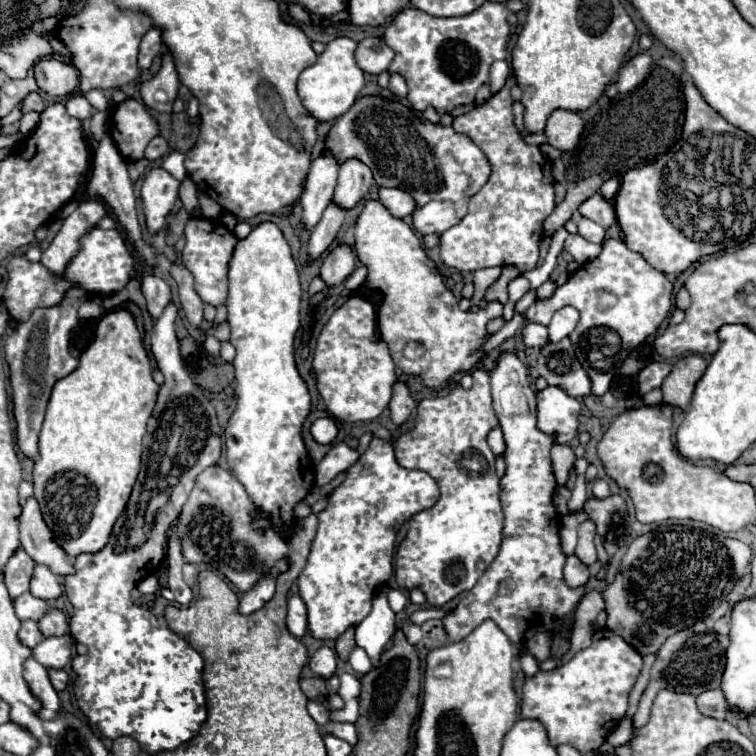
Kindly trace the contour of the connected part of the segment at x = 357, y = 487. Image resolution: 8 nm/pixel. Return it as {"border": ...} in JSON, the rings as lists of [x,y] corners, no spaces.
{"border":[[[377,437],[371,439],[367,451],[359,457],[359,461],[353,467],[347,469],[345,481],[329,497],[327,509],[317,515],[319,519],[317,537],[313,541],[307,565],[297,579],[299,595],[309,611],[309,633],[313,637],[323,641],[337,639],[351,625],[361,623],[361,619],[369,615],[369,607],[373,595],[377,593],[377,587],[381,587],[381,583],[387,583],[393,573],[391,559],[399,527],[407,519],[411,519],[417,511],[433,507],[437,499],[439,499],[439,487],[435,479],[431,479],[425,471],[411,471],[401,467],[389,443]]]}

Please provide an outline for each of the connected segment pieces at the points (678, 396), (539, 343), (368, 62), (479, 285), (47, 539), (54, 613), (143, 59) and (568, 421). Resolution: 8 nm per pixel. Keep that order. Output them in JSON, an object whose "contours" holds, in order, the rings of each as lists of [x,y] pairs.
{"contours":[[[[701,355],[681,357],[673,365],[673,371],[665,379],[665,383],[661,385],[663,401],[671,407],[679,407],[687,411],[693,397],[693,389],[701,379],[701,375],[705,373],[705,369],[707,369],[707,361]]],[[[527,321],[527,323],[523,325],[521,339],[523,339],[525,347],[543,347],[543,345],[549,341],[549,337],[547,337],[547,327],[545,327],[545,325],[539,325],[539,323]]],[[[365,37],[363,41],[359,41],[357,51],[355,51],[355,59],[357,65],[371,75],[379,75],[381,71],[385,71],[389,67],[389,63],[393,61],[393,49],[385,45],[383,39],[379,37]]],[[[489,267],[489,269],[477,269],[477,271],[475,271],[475,275],[473,275],[475,295],[471,297],[471,303],[473,303],[473,305],[478,306],[479,301],[483,299],[485,291],[487,291],[487,287],[489,287],[489,285],[493,285],[493,283],[497,281],[497,275],[499,275],[497,267]]],[[[29,497],[21,513],[21,545],[25,553],[39,565],[47,565],[57,575],[73,573],[73,561],[57,547],[49,527],[41,519],[37,501]]],[[[51,609],[41,621],[39,621],[39,631],[43,633],[43,637],[59,637],[67,633],[67,619],[65,613],[59,609]]],[[[151,29],[147,31],[147,35],[141,41],[141,51],[139,51],[139,67],[141,69],[149,69],[153,63],[153,57],[159,53],[159,49],[163,47],[161,41],[161,31],[159,29]]],[[[547,387],[537,393],[537,427],[557,437],[557,443],[569,443],[577,437],[581,403],[565,395],[559,387]]]]}

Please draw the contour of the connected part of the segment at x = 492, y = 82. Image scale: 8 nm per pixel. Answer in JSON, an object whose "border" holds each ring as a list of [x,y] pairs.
{"border":[[[495,61],[491,65],[491,75],[489,75],[489,87],[491,87],[491,93],[495,95],[509,79],[509,65],[505,61]]]}

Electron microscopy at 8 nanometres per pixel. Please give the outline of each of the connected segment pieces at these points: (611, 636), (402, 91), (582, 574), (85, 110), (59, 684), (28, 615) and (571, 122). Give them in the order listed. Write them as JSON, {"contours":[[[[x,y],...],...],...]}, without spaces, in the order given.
{"contours":[[[[607,627],[597,629],[593,635],[593,643],[581,649],[577,655],[573,655],[565,665],[555,667],[553,671],[537,671],[533,677],[525,681],[521,717],[539,719],[545,725],[553,747],[567,743],[575,747],[579,753],[589,753],[593,749],[599,749],[607,739],[607,735],[611,733],[611,729],[627,715],[627,699],[637,681],[641,667],[643,667],[643,657],[633,645],[629,645],[625,639],[621,639],[617,633],[609,631]]],[[[393,73],[393,75],[391,75],[391,79],[389,79],[389,89],[391,89],[395,95],[399,95],[399,97],[405,97],[405,95],[407,95],[407,83],[405,83],[405,79],[403,79],[399,73]]],[[[571,555],[571,557],[567,557],[567,561],[565,561],[563,577],[565,577],[567,587],[575,589],[575,587],[587,585],[591,573],[589,573],[589,567],[587,567],[587,565],[583,565],[575,555]]],[[[71,95],[71,97],[67,99],[65,107],[67,107],[67,113],[69,113],[71,117],[81,119],[81,121],[83,121],[83,119],[89,119],[89,117],[93,115],[93,109],[91,109],[89,101],[87,101],[83,95]]],[[[61,669],[61,671],[49,671],[49,679],[51,679],[51,685],[55,687],[55,691],[63,691],[67,687],[67,673]]],[[[23,593],[17,601],[15,601],[15,613],[21,621],[25,619],[33,619],[39,621],[45,613],[47,613],[47,603],[43,599],[33,597],[31,593]]],[[[555,111],[547,119],[545,135],[547,143],[559,151],[573,151],[579,143],[579,135],[583,131],[583,121],[573,111]]]]}

